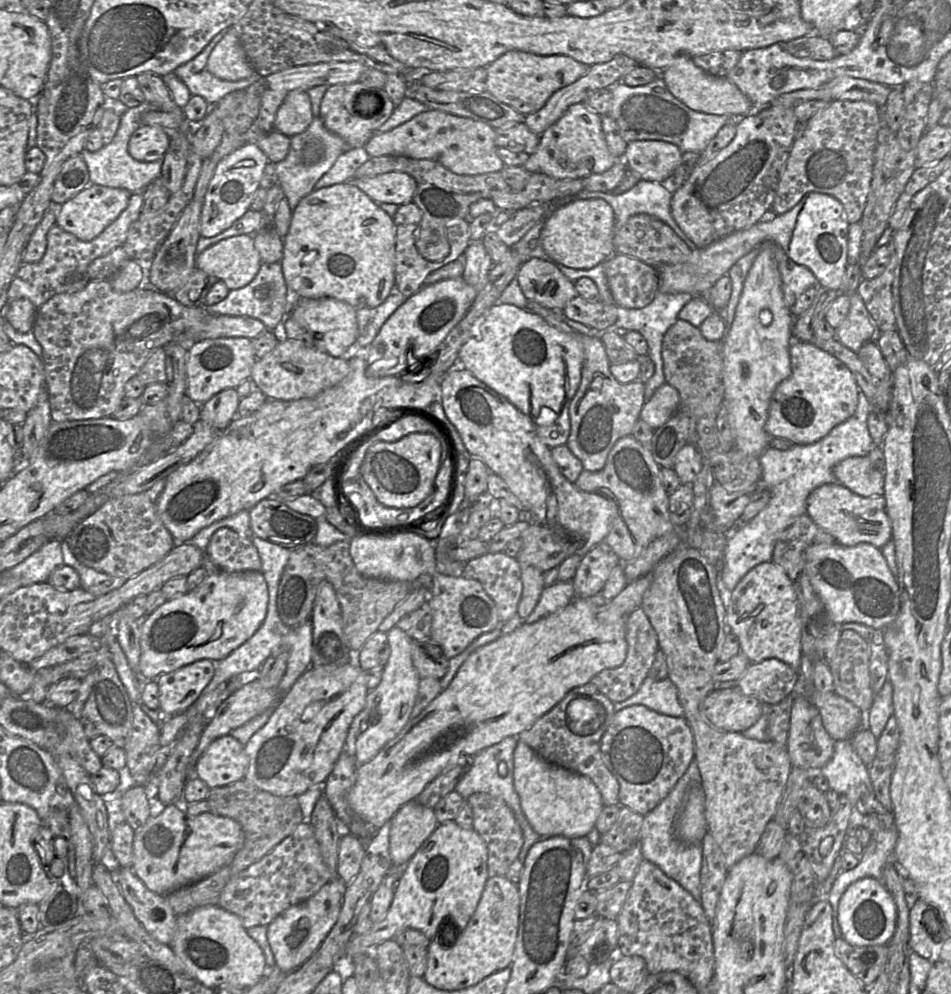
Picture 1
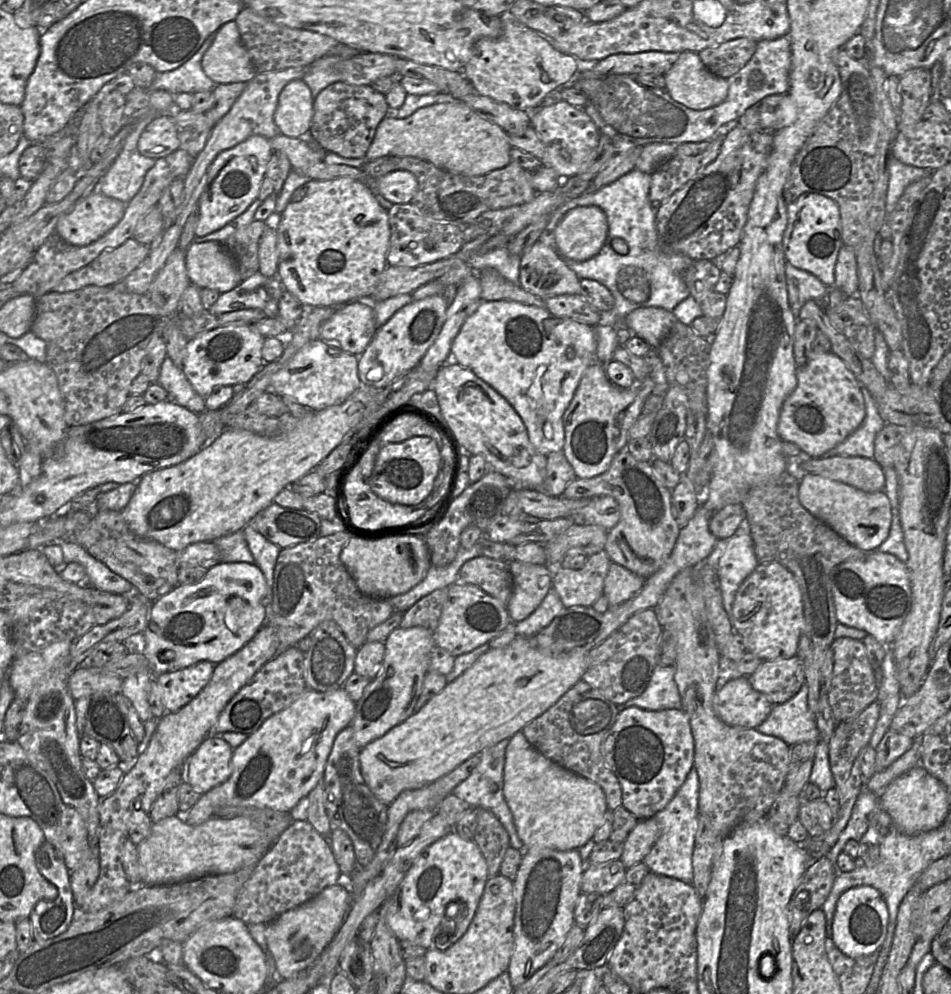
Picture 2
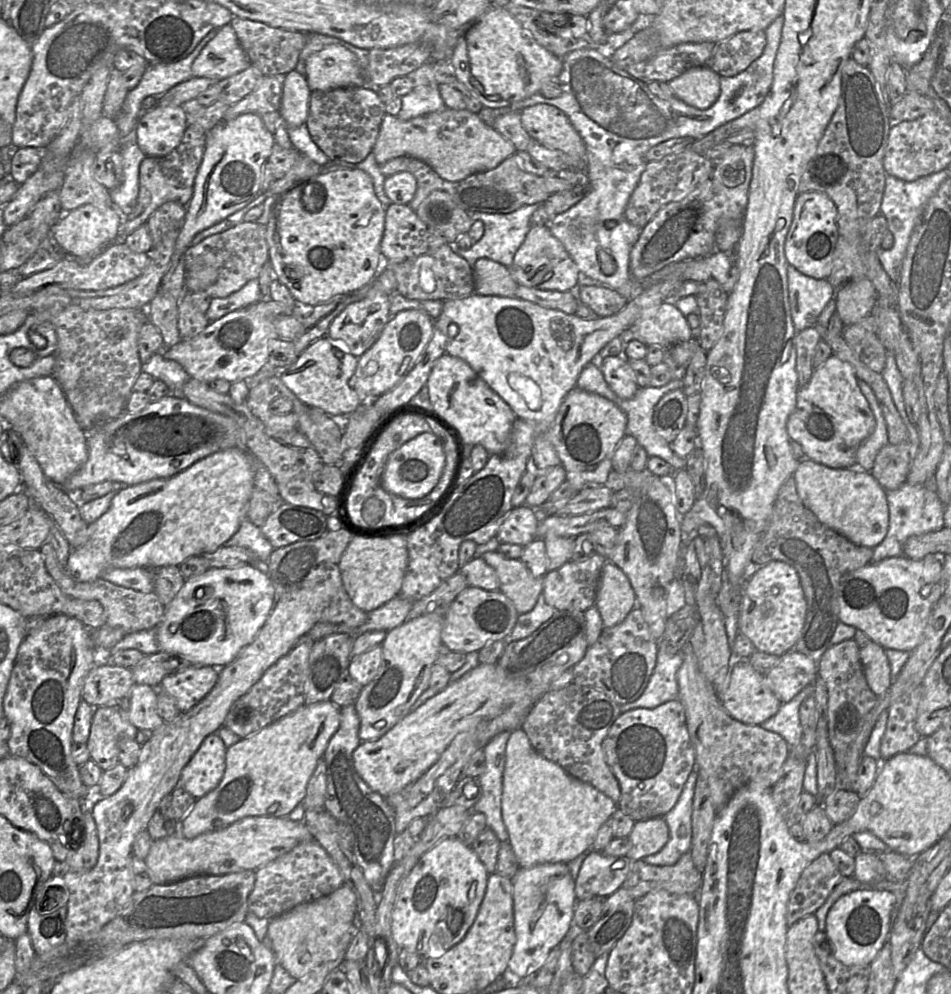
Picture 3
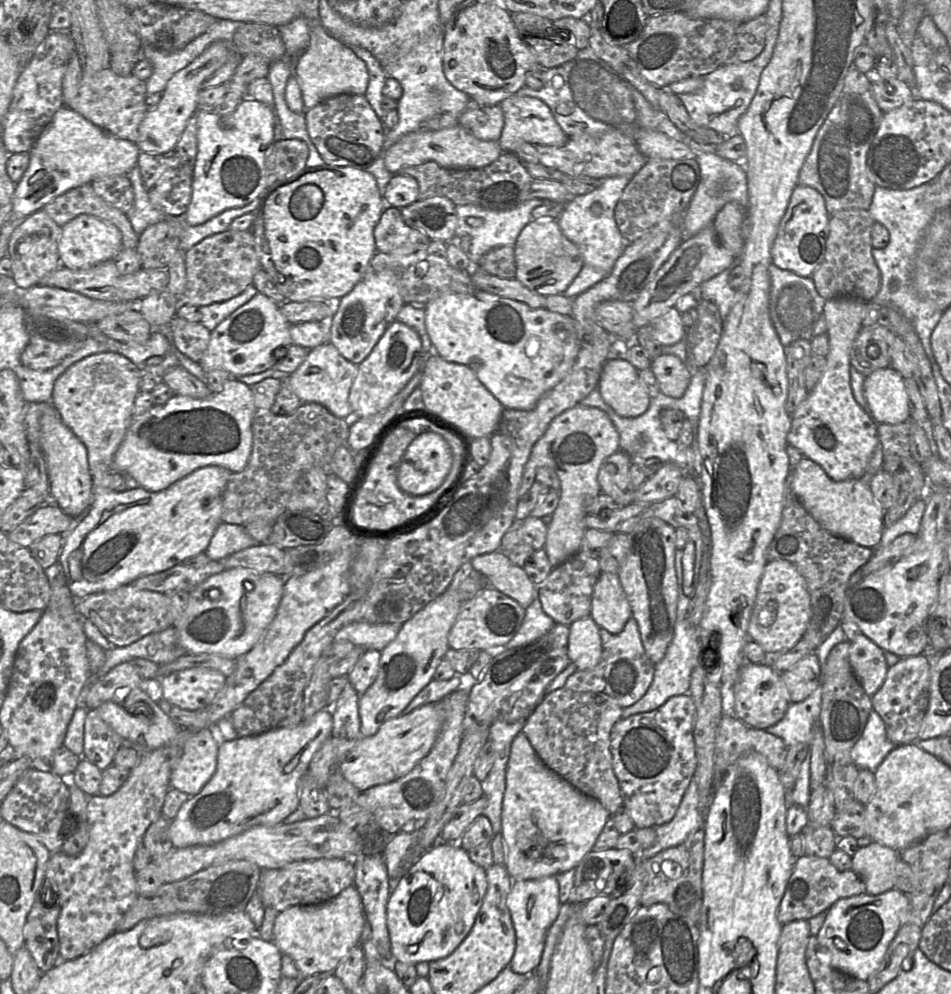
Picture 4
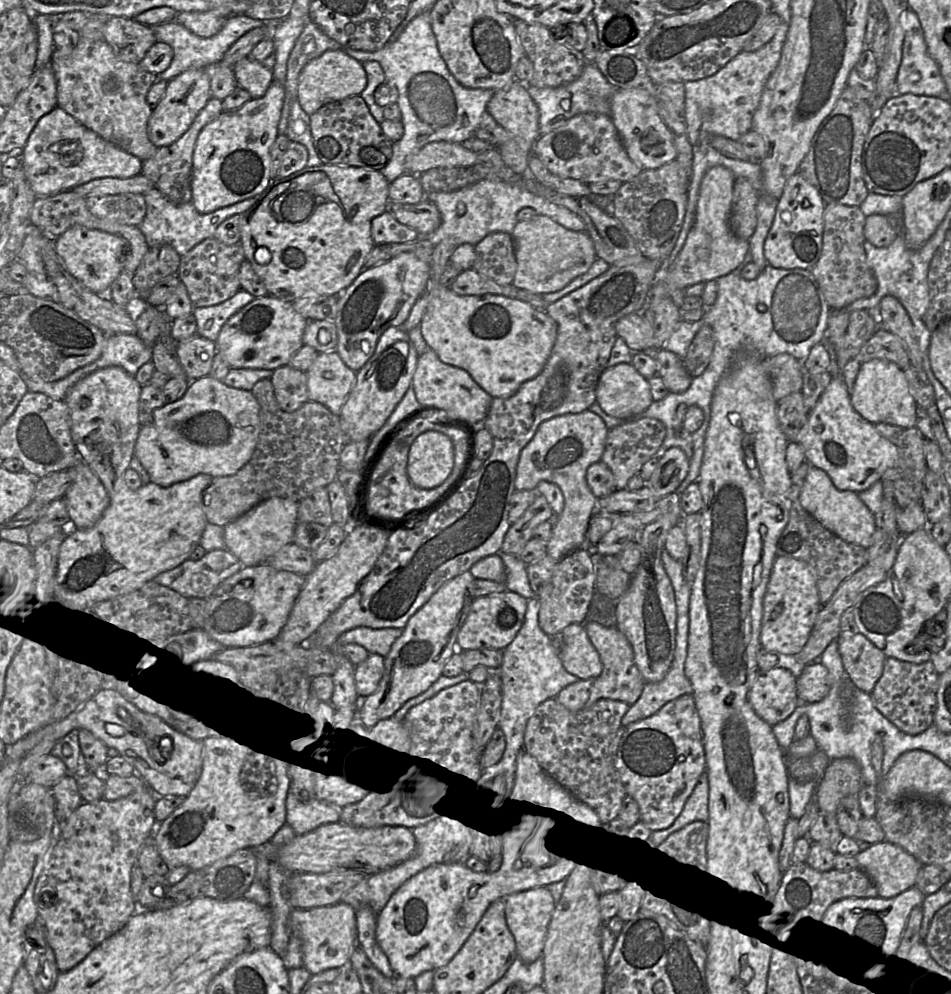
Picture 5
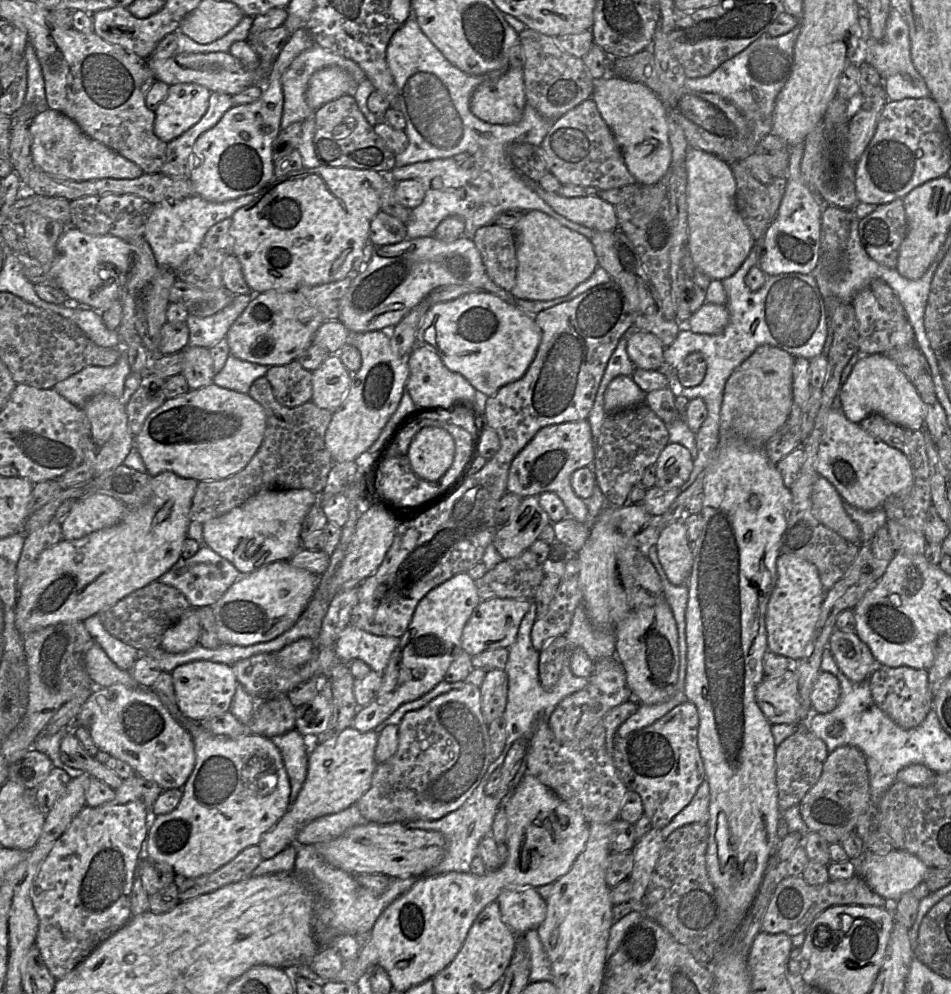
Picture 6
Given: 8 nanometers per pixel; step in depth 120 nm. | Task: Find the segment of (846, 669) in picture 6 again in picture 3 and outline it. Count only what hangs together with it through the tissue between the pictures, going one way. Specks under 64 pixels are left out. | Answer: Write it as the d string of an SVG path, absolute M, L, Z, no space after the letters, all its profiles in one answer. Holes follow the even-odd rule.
M870 641L860 648L860 660L868 686L875 695L882 696L892 684L890 664L884 648Z

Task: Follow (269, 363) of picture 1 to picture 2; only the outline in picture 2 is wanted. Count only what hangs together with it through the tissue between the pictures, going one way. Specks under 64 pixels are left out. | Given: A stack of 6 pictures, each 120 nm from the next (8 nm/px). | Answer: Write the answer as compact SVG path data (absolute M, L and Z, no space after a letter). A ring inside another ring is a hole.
M316 339L306 343L286 366L272 376L270 390L266 392L274 392L279 396L289 396L305 407L320 411L343 403L360 386L358 357L344 351L337 343L328 343L322 339Z

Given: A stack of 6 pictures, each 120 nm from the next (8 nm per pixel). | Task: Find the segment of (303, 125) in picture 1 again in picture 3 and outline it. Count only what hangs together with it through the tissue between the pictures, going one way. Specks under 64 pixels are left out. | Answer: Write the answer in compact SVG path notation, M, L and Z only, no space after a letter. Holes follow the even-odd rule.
M292 70L285 75L280 114L287 127L306 124L311 93L306 78L298 71Z

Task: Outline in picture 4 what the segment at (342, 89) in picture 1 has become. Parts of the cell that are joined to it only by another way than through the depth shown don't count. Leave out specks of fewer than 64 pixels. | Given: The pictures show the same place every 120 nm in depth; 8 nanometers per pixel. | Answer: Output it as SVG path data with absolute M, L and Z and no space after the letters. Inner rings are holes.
M339 94L304 111L308 135L324 165L348 166L366 170L378 158L386 128L363 95Z

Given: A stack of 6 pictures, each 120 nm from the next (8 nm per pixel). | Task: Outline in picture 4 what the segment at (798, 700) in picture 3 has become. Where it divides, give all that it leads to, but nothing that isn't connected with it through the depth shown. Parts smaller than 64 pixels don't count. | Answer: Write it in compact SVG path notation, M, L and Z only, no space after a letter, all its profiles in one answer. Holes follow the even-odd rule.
M819 684L805 700L791 703L784 717L766 731L781 738L788 748L798 743L809 745L813 729L819 724L821 701L822 686Z

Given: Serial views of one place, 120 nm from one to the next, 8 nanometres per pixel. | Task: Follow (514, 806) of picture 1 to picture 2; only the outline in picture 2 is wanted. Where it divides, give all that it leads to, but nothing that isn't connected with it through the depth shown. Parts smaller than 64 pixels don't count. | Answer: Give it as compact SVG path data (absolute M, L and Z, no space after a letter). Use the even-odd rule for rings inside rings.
M503 739L497 744L484 749L480 753L480 763L471 775L457 785L452 793L467 802L471 808L484 808L490 810L502 823L509 834L510 846L525 851L523 842L518 837L514 819L504 798L504 766L505 753L509 739Z

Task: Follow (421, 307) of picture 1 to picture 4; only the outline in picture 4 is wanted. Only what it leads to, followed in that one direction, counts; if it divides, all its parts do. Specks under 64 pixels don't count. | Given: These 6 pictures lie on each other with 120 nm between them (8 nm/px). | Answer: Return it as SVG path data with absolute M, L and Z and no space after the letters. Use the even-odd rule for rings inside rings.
M394 321L371 353L358 365L358 372L349 393L353 414L363 418L386 409L414 374L422 369L423 363L424 354L418 333L411 327Z

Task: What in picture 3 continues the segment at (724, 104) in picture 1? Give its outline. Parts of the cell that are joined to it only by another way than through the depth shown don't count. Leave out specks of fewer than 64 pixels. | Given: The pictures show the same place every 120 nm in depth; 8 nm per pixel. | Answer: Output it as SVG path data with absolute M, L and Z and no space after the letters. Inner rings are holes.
M708 66L692 67L668 82L674 96L698 109L710 107L719 97L721 76Z

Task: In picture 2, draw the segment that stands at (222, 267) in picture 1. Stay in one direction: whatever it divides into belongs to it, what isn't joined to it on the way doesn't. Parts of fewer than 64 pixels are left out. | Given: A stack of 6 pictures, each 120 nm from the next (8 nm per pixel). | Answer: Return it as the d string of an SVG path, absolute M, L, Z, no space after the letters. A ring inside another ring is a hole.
M216 241L192 243L186 250L186 269L191 284L220 294L242 282L234 257Z

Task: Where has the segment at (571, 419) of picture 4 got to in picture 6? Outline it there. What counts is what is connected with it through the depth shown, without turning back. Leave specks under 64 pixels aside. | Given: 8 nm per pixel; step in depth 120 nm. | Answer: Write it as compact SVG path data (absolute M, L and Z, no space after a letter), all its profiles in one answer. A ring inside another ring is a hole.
M587 419L545 426L513 459L508 473L507 492L521 498L553 492L563 501L569 517L584 523L588 519L587 504L574 492L571 477L579 468L592 467L594 459L595 445Z

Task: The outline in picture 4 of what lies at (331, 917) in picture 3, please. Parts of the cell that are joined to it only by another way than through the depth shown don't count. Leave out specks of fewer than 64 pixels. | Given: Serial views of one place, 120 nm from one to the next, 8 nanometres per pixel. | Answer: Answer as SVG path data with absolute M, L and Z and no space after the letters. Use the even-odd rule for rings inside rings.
M352 885L327 902L295 905L279 913L274 922L273 943L282 955L292 958L303 978L332 974L349 951L361 944L365 924L362 899Z

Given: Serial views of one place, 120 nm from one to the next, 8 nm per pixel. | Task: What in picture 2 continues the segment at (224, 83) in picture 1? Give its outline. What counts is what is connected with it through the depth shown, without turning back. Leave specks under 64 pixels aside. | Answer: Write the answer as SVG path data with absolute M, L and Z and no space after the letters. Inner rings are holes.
M216 32L209 35L198 51L177 69L157 73L148 92L166 90L171 94L211 91L216 84L205 74L201 61L205 52L216 38Z

